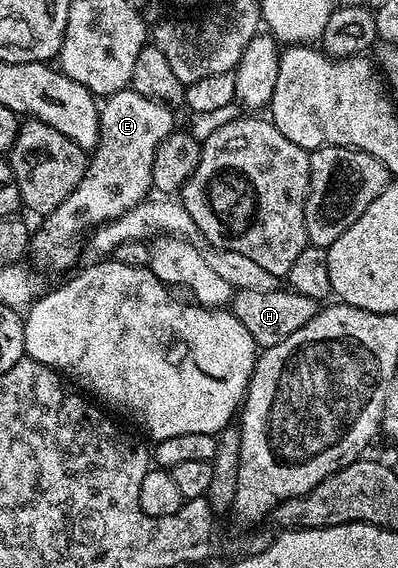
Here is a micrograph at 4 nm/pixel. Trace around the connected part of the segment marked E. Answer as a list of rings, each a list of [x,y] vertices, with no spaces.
[[[132,89],[116,91],[100,104],[101,136],[96,147],[87,159],[83,181],[51,214],[40,220],[41,228],[34,230],[31,235],[31,251],[37,254],[37,259],[45,267],[53,271],[65,271],[77,259],[77,254],[83,251],[83,236],[92,232],[110,219],[118,219],[135,205],[145,202],[147,196],[154,190],[152,183],[152,166],[156,150],[169,134],[175,130],[173,115],[168,106],[160,99],[143,97],[143,93],[135,93]]]

